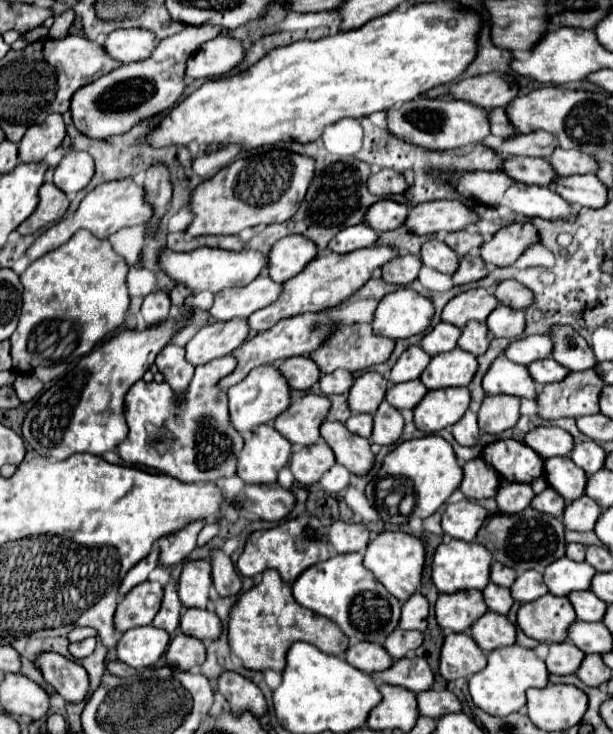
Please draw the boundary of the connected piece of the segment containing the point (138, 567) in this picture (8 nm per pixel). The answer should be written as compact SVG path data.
M153 546L153 552L151 552L147 558L143 558L141 562L137 562L137 564L127 572L127 576L123 578L121 588L119 588L121 594L127 594L133 586L145 582L147 576L149 576L149 572L151 572L157 564L159 564L159 562L157 562L157 546Z

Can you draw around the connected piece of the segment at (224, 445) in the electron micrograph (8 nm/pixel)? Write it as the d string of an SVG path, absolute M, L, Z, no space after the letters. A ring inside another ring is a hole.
M229 354L223 358L217 358L213 362L207 362L203 366L195 368L195 376L185 392L185 402L177 406L177 396L169 388L167 382L157 384L157 382L145 382L139 380L135 382L129 392L125 394L125 422L129 426L127 438L117 446L119 456L131 464L131 466L145 466L145 468L155 468L157 472L165 472L173 478L179 478L181 482L213 482L221 476L231 476L235 474L237 468L237 454L243 448L243 438L233 426L229 424L229 412L227 412L227 394L217 388L217 382L231 374L235 370L237 360ZM153 420L165 420L161 426L153 426Z

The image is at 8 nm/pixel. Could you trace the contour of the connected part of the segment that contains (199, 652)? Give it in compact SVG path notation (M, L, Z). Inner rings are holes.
M177 634L171 638L165 660L169 666L185 670L185 672L195 672L205 662L205 646L201 640L187 636L187 634Z

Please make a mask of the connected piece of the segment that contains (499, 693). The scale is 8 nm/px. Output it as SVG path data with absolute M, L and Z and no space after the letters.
M517 644L507 648L497 648L489 652L487 666L469 678L469 694L473 704L491 716L509 716L525 706L525 690L527 688L543 688L547 686L549 672L545 662L535 656L533 650L521 648Z

